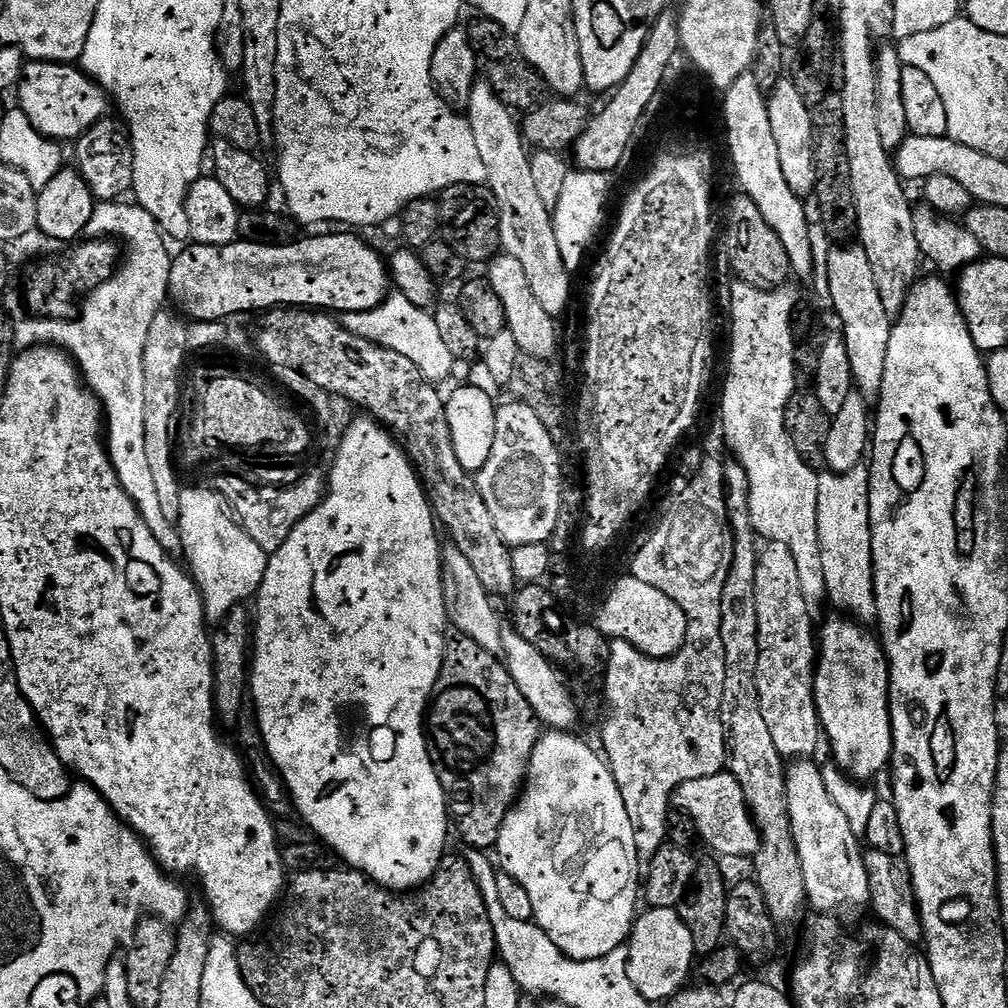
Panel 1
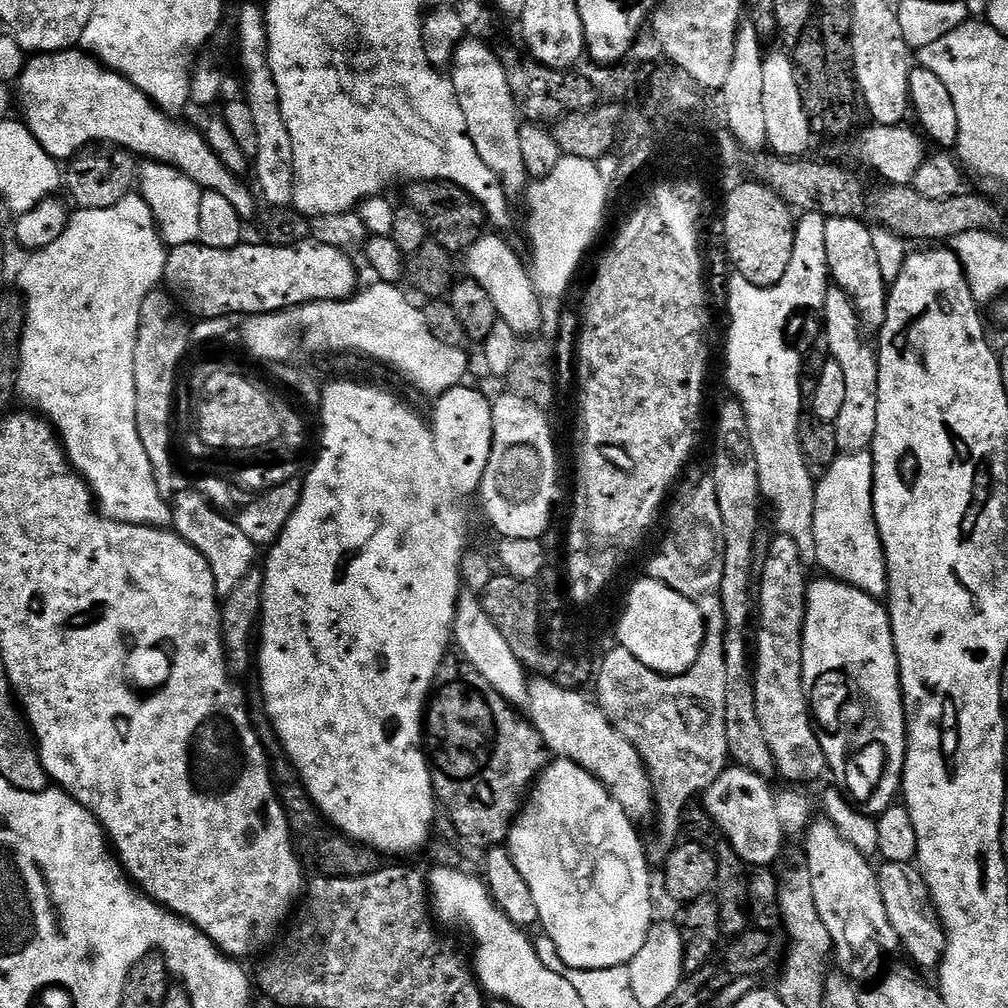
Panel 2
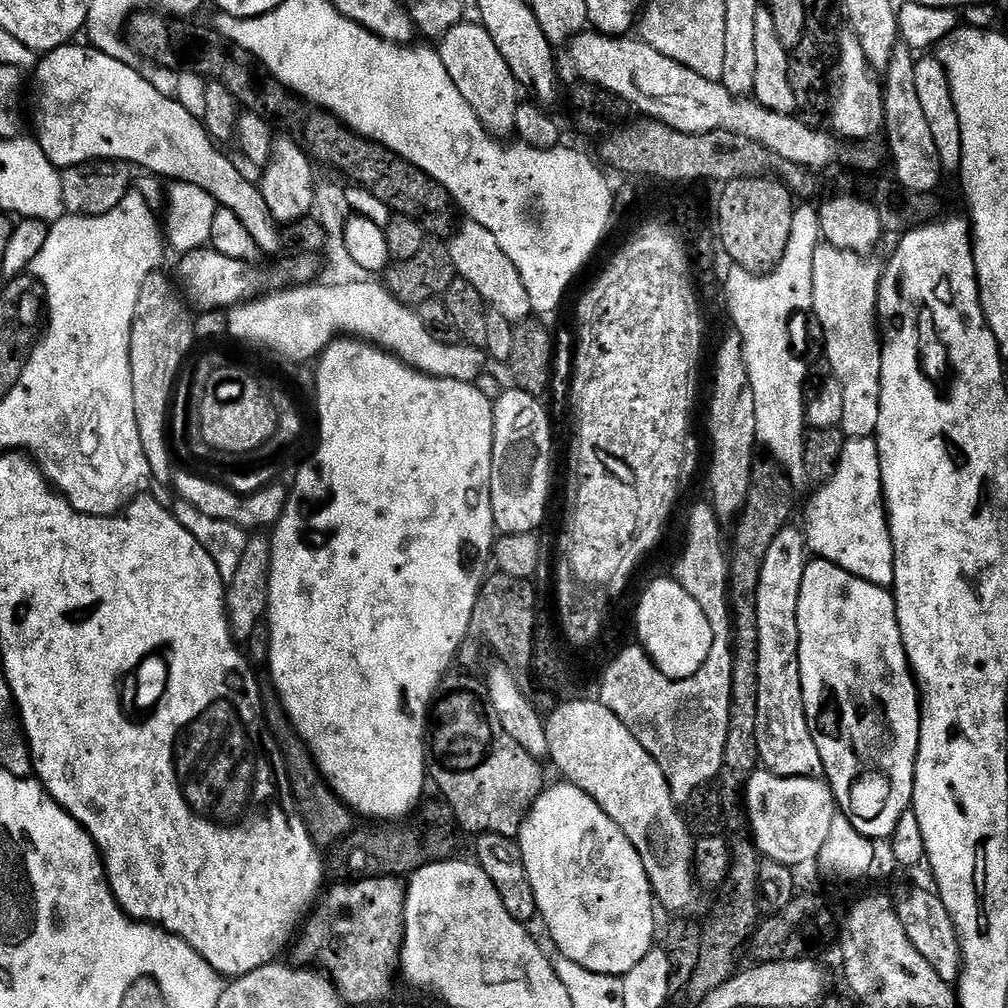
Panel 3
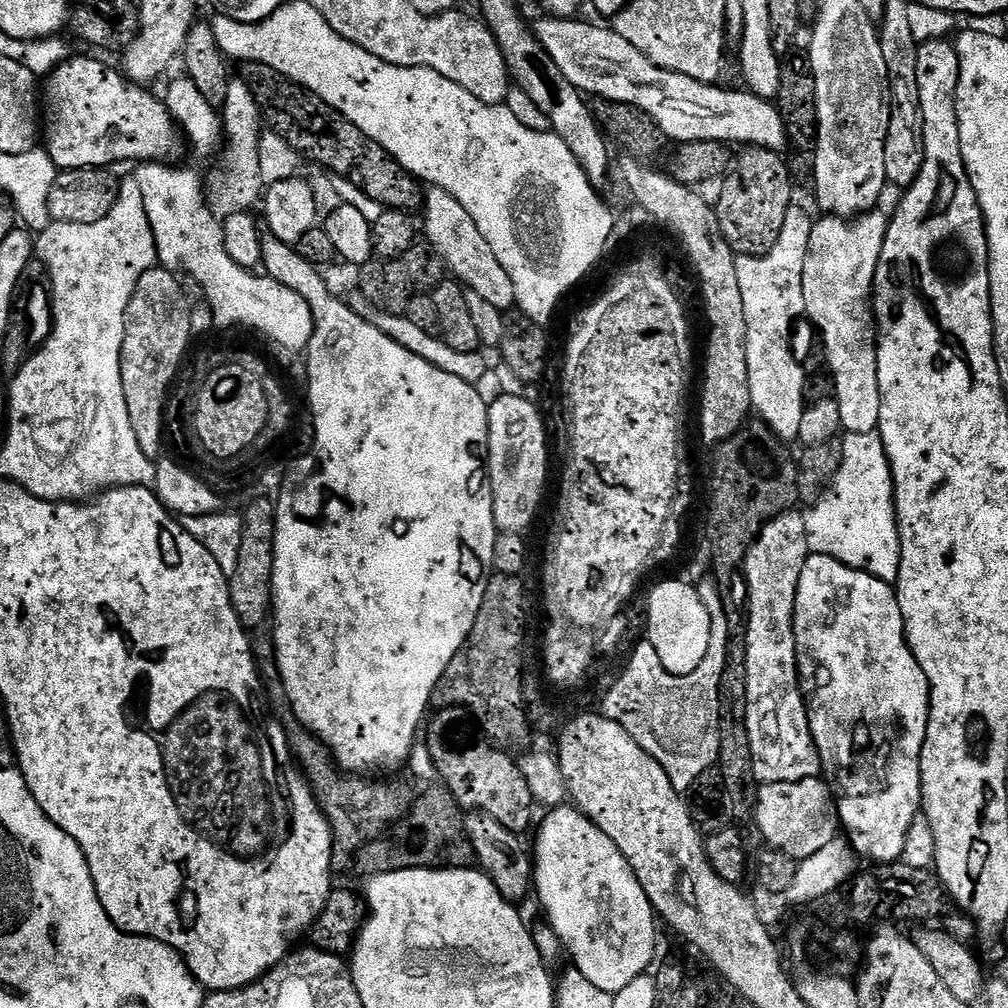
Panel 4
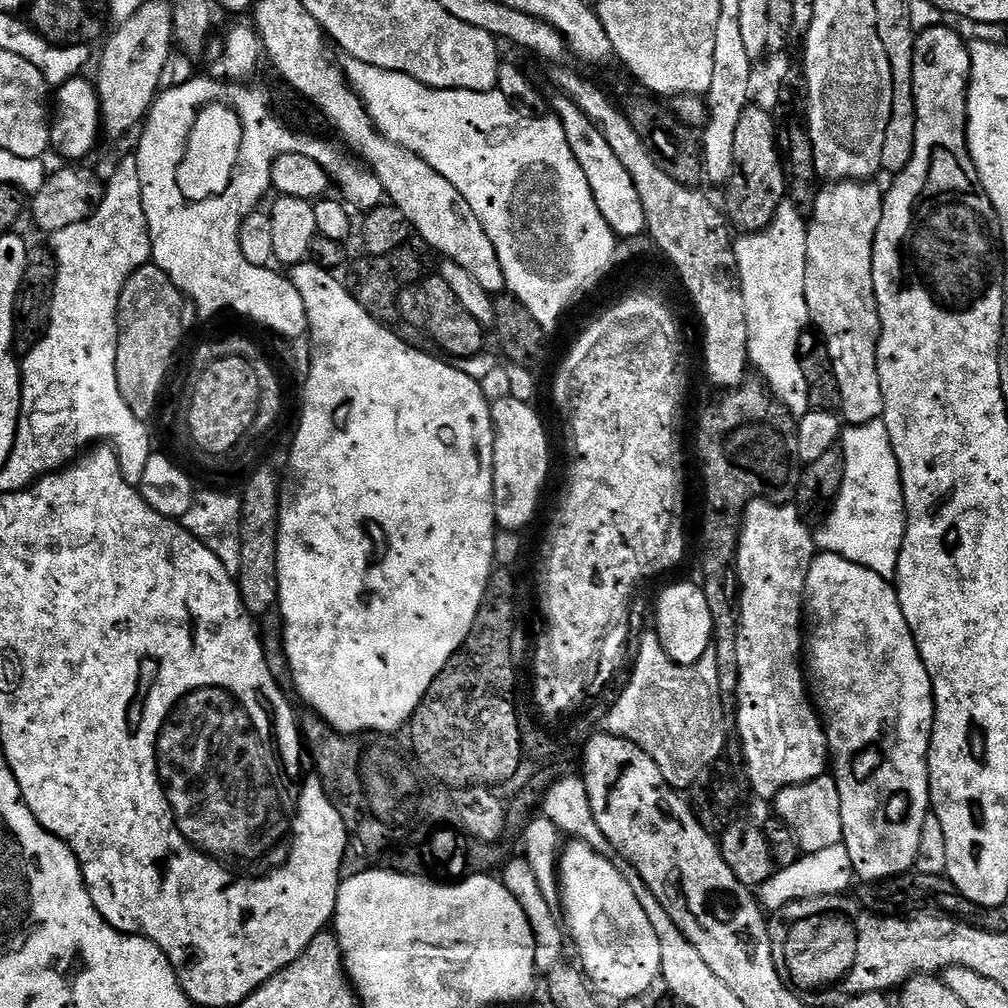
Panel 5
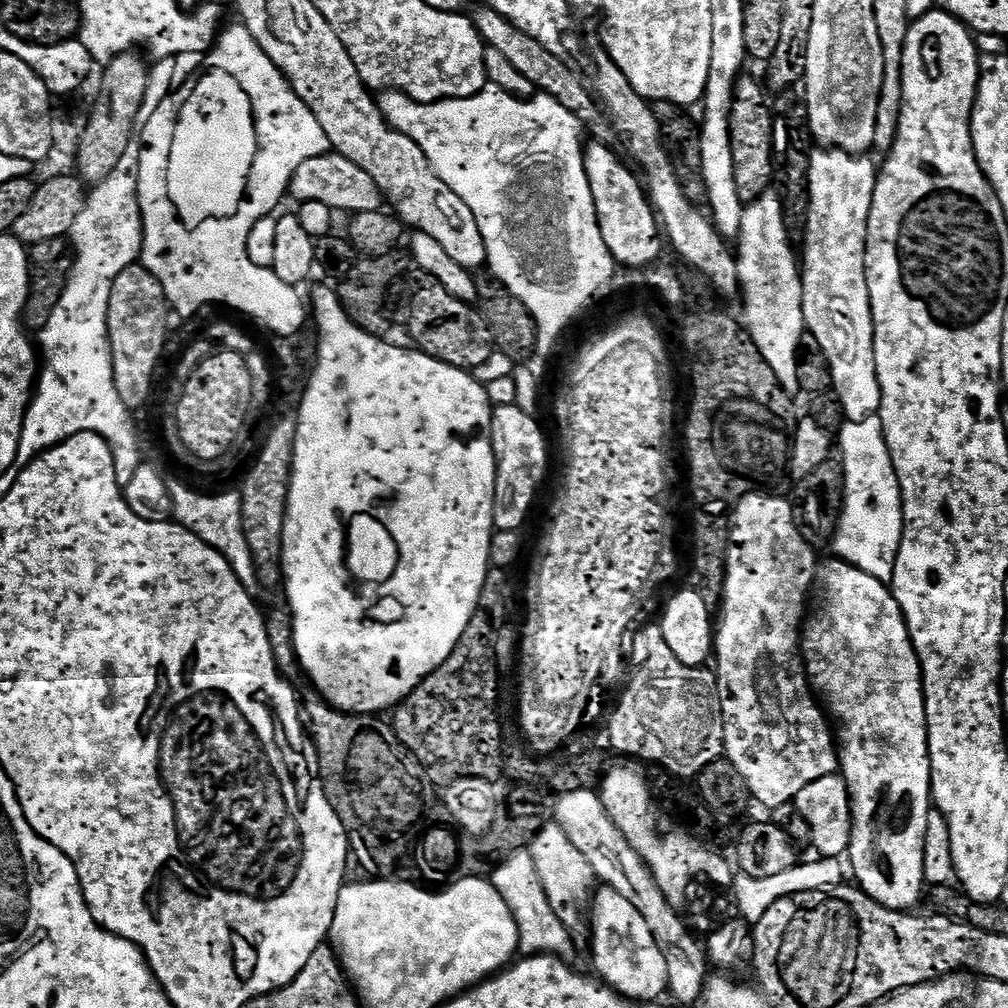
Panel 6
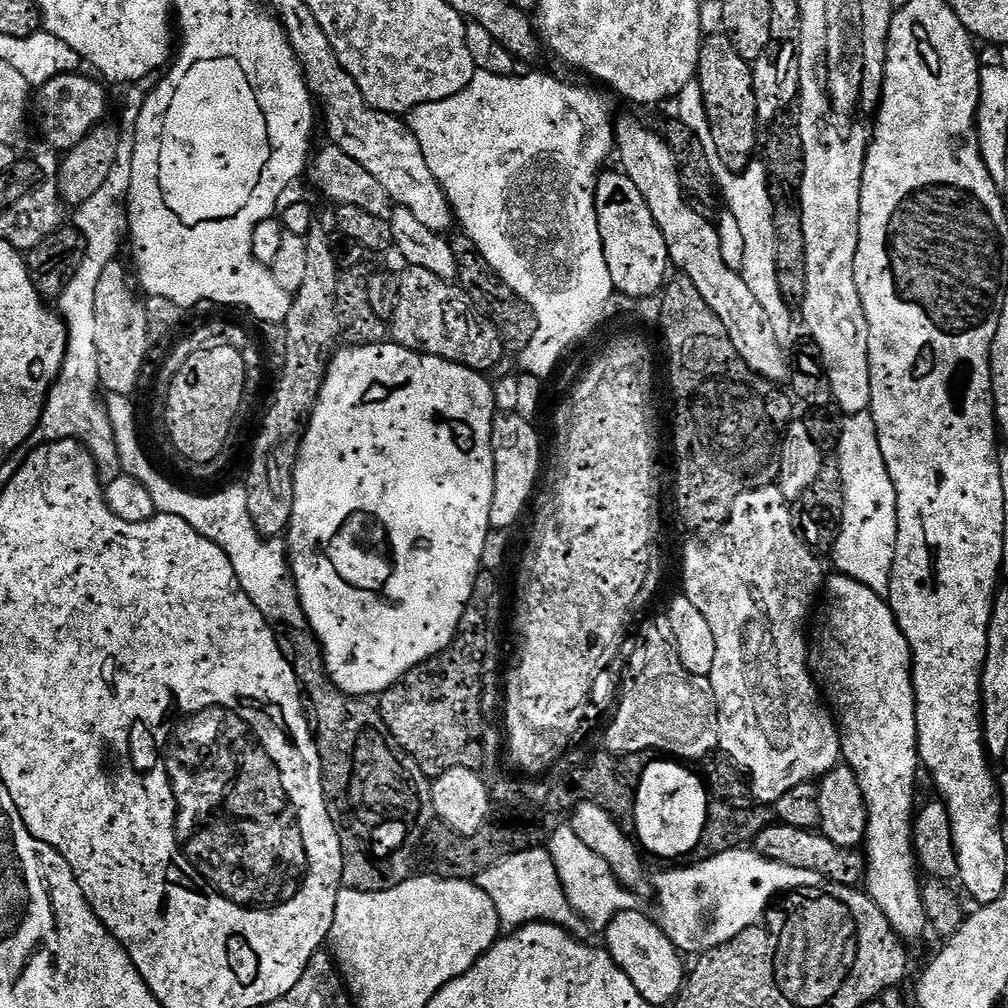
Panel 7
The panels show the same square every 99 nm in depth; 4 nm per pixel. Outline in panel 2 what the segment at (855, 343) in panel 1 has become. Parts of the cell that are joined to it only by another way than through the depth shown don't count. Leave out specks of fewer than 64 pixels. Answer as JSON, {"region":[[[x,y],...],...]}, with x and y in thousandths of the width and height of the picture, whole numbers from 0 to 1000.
{"region":[[[819,217],[819,256],[823,278],[845,297],[849,311],[853,313],[856,328],[861,331],[872,330],[879,315],[882,283],[875,276],[871,265],[871,252],[867,249],[865,226],[856,217]]]}

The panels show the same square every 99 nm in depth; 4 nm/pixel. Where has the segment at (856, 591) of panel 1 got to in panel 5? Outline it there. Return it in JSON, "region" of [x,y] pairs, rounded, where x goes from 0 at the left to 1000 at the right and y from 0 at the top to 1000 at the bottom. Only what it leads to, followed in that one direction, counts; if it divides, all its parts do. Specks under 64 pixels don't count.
{"region":[[[876,416],[864,417],[861,421],[847,421],[838,424],[835,429],[835,451],[837,454],[837,473],[835,474],[835,482],[833,488],[829,491],[829,495],[824,497],[823,504],[825,509],[821,512],[821,517],[814,522],[813,525],[809,525],[808,539],[813,548],[822,548],[823,550],[831,550],[835,554],[839,554],[843,558],[847,558],[851,562],[855,562],[859,565],[863,565],[867,569],[871,569],[882,577],[888,576],[889,566],[891,565],[891,554],[895,546],[895,538],[897,537],[897,522],[899,519],[899,509],[897,507],[897,487],[895,486],[895,478],[893,477],[893,463],[887,454],[887,446],[883,438],[883,431],[879,427]]]}

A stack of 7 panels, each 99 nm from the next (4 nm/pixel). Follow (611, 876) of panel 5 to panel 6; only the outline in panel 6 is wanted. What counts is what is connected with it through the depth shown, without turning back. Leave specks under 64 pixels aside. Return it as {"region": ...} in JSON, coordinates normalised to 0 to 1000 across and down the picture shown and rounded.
{"region":[[[602,879],[590,886],[586,909],[587,952],[591,955],[594,971],[628,994],[651,992],[660,987],[663,984],[661,950],[657,948],[649,927],[645,927],[641,911],[637,911],[637,907],[633,907],[633,903],[613,887],[613,883]]]}

